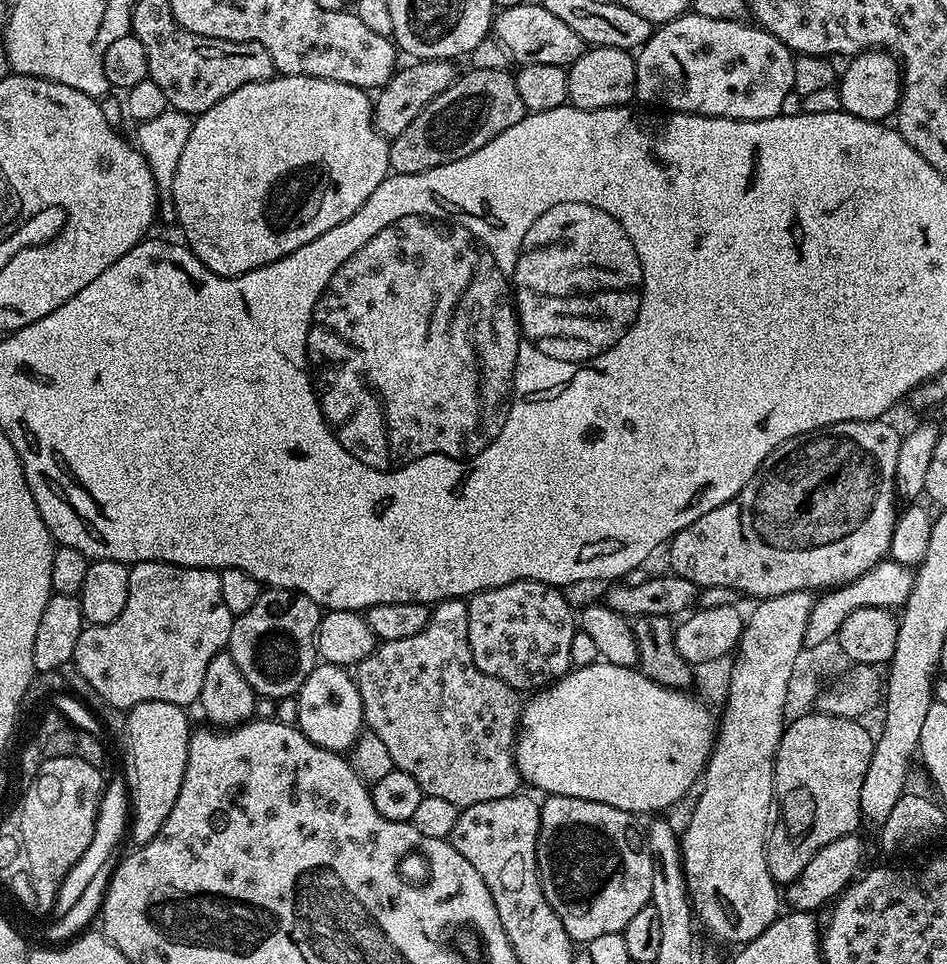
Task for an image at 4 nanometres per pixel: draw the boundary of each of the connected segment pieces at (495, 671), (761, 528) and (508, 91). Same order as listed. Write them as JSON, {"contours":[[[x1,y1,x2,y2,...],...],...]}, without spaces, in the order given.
{"contours":[[[519,580,467,597,468,641,478,670,524,694,561,680,573,667,570,642,578,620,560,592,559,587,537,580]],[[884,418,838,422,782,442,782,446,775,448,764,459,762,466,758,466,754,478,750,478,750,482,746,482,746,486,742,486,742,490,733,500,718,506,718,510,710,510,710,514,702,514,702,518,698,518,698,522,690,522,690,526,686,526,686,530,682,530,677,536,668,541,669,569,675,575,694,582,697,589,729,587,741,597,756,596,757,601,769,600,771,596,777,596,778,594,812,592,817,590,816,588,820,588,818,590,831,590,839,588,841,584,848,584,851,580,858,579,862,574,866,574,866,570,870,570,889,555,891,534,895,528,898,515,898,507,896,508,898,497,894,486,894,466,898,466,898,446,902,436,899,431,896,433,895,426,887,424,888,422]],[[472,68,468,73,457,75,456,81,438,98,431,100,425,108,402,130,402,134,391,137,388,145,388,167,396,174,418,174,426,170,434,170,434,166,446,166,450,162,458,162,458,158,466,158,466,154,474,154,474,150,482,150,486,142,498,138,502,130,510,130,514,122,522,122,526,109,522,98,518,95,515,75,511,71,499,68,486,70]]]}

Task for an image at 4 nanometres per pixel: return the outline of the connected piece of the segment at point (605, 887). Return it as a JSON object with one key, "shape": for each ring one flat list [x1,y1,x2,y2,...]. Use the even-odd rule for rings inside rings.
{"shape":[[569,796,543,797,540,804,540,829,536,843,536,865,546,902,562,918,566,934,580,946,602,934,623,932,626,922,652,899,656,865,648,852,645,837,632,825,633,813,623,812,602,802]]}

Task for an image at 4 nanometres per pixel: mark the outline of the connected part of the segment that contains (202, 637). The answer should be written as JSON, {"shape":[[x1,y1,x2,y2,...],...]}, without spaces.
{"shape":[[151,560,131,565,128,577,130,594,126,594,122,614,109,624,85,626,82,634,78,634,72,664,110,706,127,710,142,702,170,702,187,709,188,704,199,701,206,666,228,647,234,617,222,599,220,573,215,568,187,568]]}

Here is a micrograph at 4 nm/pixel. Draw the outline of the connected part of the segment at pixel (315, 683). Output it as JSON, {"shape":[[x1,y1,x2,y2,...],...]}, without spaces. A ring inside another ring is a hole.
{"shape":[[317,663,295,697,296,720,300,733,310,742,331,752,347,753,362,735,365,727,362,698,353,673,338,664]]}

